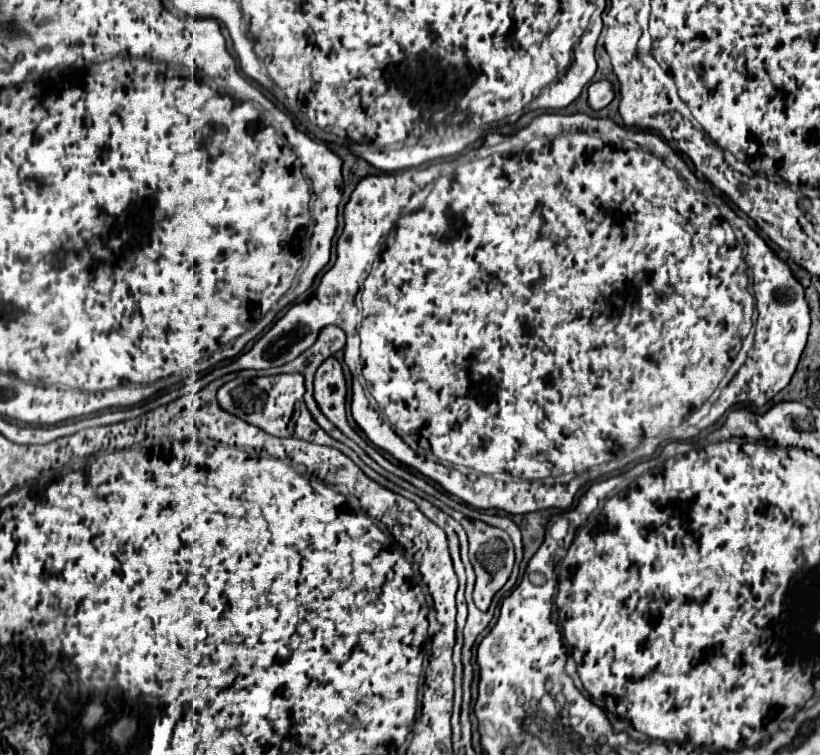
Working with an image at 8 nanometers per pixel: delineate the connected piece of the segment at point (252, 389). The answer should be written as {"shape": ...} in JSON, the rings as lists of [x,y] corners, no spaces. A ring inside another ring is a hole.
{"shape":[[[299,372],[261,376],[253,378],[251,384],[245,384],[245,382],[239,384],[239,378],[235,378],[235,380],[227,382],[227,384],[223,384],[217,390],[217,400],[219,400],[219,406],[223,410],[227,410],[229,414],[239,416],[241,420],[245,420],[245,422],[249,422],[253,426],[259,426],[267,434],[273,434],[273,436],[293,436],[293,434],[297,434],[303,440],[315,442],[315,420],[309,414],[303,398],[301,398],[303,392],[305,392],[303,382],[305,380],[303,380],[303,376]],[[297,402],[299,402],[299,418],[297,418],[295,430],[289,432],[289,422],[291,422],[291,416],[295,412]]]}

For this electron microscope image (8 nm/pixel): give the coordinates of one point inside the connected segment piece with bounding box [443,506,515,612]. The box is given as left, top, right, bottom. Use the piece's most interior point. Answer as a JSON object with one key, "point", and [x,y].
{"point":[490,549]}

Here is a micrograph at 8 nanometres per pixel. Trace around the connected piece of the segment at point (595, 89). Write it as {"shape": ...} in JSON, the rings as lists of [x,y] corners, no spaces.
{"shape":[[[599,80],[599,82],[593,82],[591,86],[589,86],[589,98],[587,98],[587,104],[589,104],[589,108],[593,108],[593,110],[601,110],[601,108],[605,108],[611,100],[613,100],[613,88],[611,88],[611,84],[607,82],[607,80]]]}

